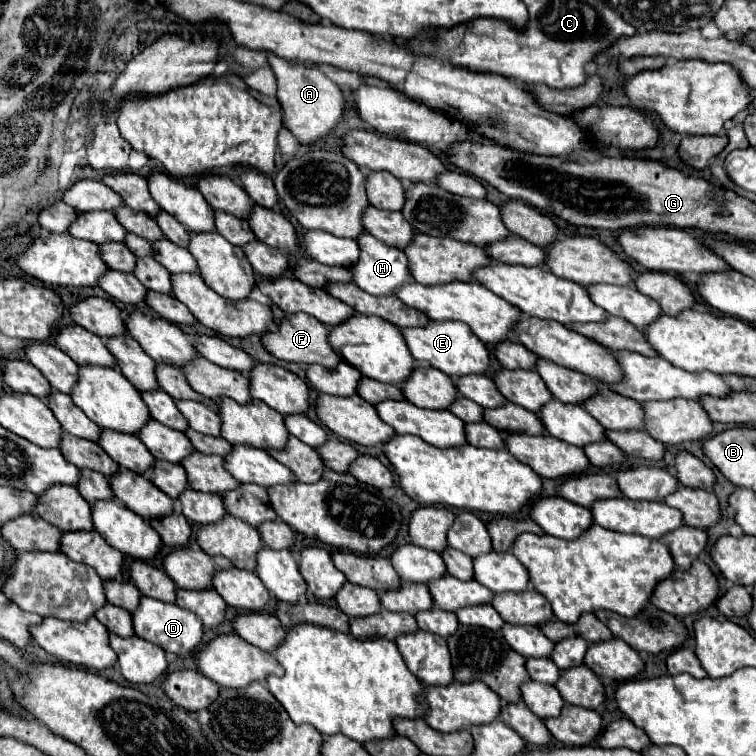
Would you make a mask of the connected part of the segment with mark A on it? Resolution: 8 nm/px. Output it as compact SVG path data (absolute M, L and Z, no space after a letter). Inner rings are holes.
M269 54L269 64L277 78L277 100L283 110L283 124L291 130L291 134L305 146L311 146L321 136L329 134L329 130L343 116L343 94L317 66L303 62L289 62L285 58L277 58Z

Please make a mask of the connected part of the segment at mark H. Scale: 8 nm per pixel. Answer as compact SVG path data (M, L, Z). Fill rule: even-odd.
M361 234L357 238L361 248L361 260L349 266L353 272L353 282L375 296L389 296L395 288L413 282L407 270L407 258L399 248L393 248L371 234Z

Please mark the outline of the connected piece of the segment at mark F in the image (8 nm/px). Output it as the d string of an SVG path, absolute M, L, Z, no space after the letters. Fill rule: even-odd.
M287 314L281 322L279 328L275 332L263 332L261 334L261 342L263 348L267 352L273 352L275 358L285 360L285 362L297 362L297 364L321 364L325 368L335 368L339 364L339 356L335 354L335 350L327 344L327 328L313 316L309 314Z

